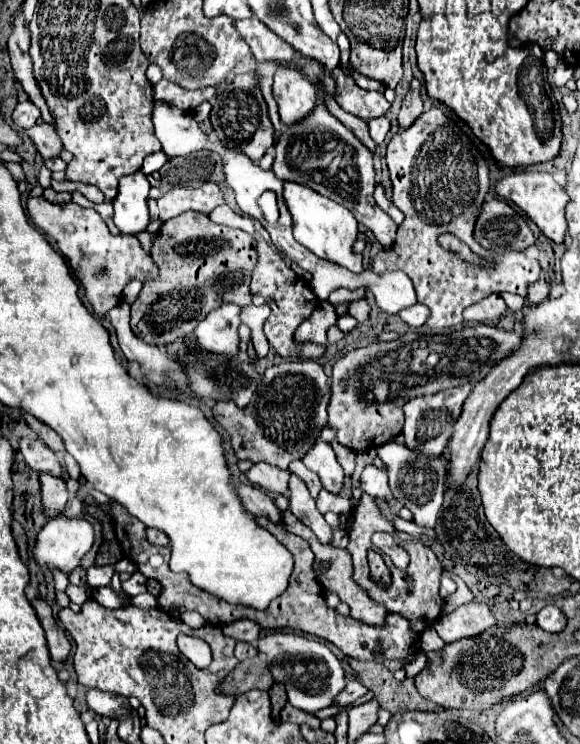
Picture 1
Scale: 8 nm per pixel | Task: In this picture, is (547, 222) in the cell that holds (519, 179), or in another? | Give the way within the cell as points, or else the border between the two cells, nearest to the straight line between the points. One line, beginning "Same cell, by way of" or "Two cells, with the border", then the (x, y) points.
Same cell, by way of (525, 197), (544, 222)

